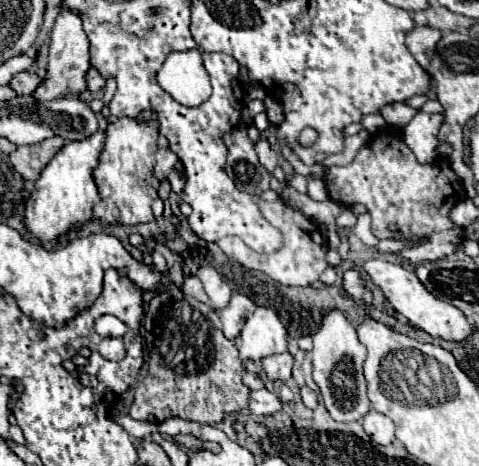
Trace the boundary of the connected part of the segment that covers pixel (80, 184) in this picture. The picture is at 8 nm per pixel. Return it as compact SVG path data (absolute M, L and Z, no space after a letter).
M97 131L89 139L65 143L63 149L41 171L41 177L35 181L33 191L25 199L23 225L41 243L53 241L65 235L75 227L75 223L85 225L87 221L91 221L91 209L99 201L99 193L91 177L91 171L97 167L103 139L105 139L105 133Z

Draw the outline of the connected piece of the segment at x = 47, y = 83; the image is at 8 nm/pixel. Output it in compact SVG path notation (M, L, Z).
M61 9L59 17L55 21L51 43L49 43L49 63L47 63L47 75L43 77L43 83L33 91L33 95L39 101L59 99L65 95L81 95L87 89L87 71L89 71L89 39L81 27L81 17L73 11Z

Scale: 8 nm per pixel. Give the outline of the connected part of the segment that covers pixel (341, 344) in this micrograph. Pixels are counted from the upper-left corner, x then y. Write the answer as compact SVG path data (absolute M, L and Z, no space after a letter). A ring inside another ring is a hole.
M333 309L333 311L329 311L329 313L325 315L321 329L313 335L313 351L311 351L311 353L313 353L313 381L317 383L317 387L319 387L321 395L323 395L323 403L325 403L327 411L331 413L331 417L333 417L335 421L343 421L343 423L363 419L363 417L369 413L369 409L371 409L371 403L369 403L367 393L365 393L363 371L361 371L363 361L365 361L365 355L367 355L367 349L359 343L357 333L355 333L355 327L345 319L345 315L343 315L341 311ZM341 361L347 361L347 363L351 365L353 379L355 379L357 403L355 403L355 407L353 407L351 411L345 411L343 407L339 407L339 403L337 403L337 399L333 397L333 391L331 391L331 381L329 381L329 377L331 377L331 373L337 369L337 365L339 365Z

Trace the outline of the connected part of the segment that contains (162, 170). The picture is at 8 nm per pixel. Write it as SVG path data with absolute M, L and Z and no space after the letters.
M159 147L155 159L157 159L157 163L155 163L155 171L153 171L153 173L155 173L155 177L157 177L159 181L163 181L163 179L171 173L171 169L175 167L175 163L177 163L177 155L175 155L171 149L163 149L163 147Z

